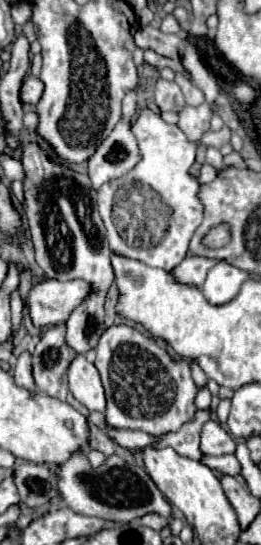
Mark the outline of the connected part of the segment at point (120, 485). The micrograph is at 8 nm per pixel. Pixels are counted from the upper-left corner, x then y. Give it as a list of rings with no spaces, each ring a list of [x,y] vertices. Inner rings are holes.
[[[73,452],[67,462],[59,464],[57,486],[65,504],[83,516],[97,516],[97,518],[113,520],[119,524],[127,524],[149,512],[157,512],[165,518],[171,518],[169,502],[157,490],[155,482],[145,472],[145,468],[127,464],[117,454],[109,456],[99,468],[93,470],[85,452]]]

